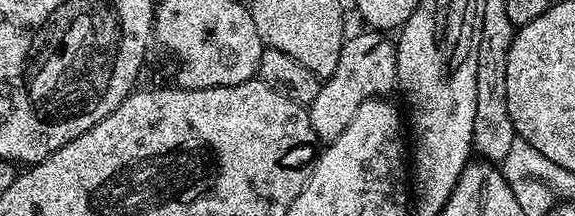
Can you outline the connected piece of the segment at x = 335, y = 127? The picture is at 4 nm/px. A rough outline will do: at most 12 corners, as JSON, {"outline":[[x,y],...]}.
{"outline":[[386,33],[346,39],[307,116],[326,144],[397,86]]}

